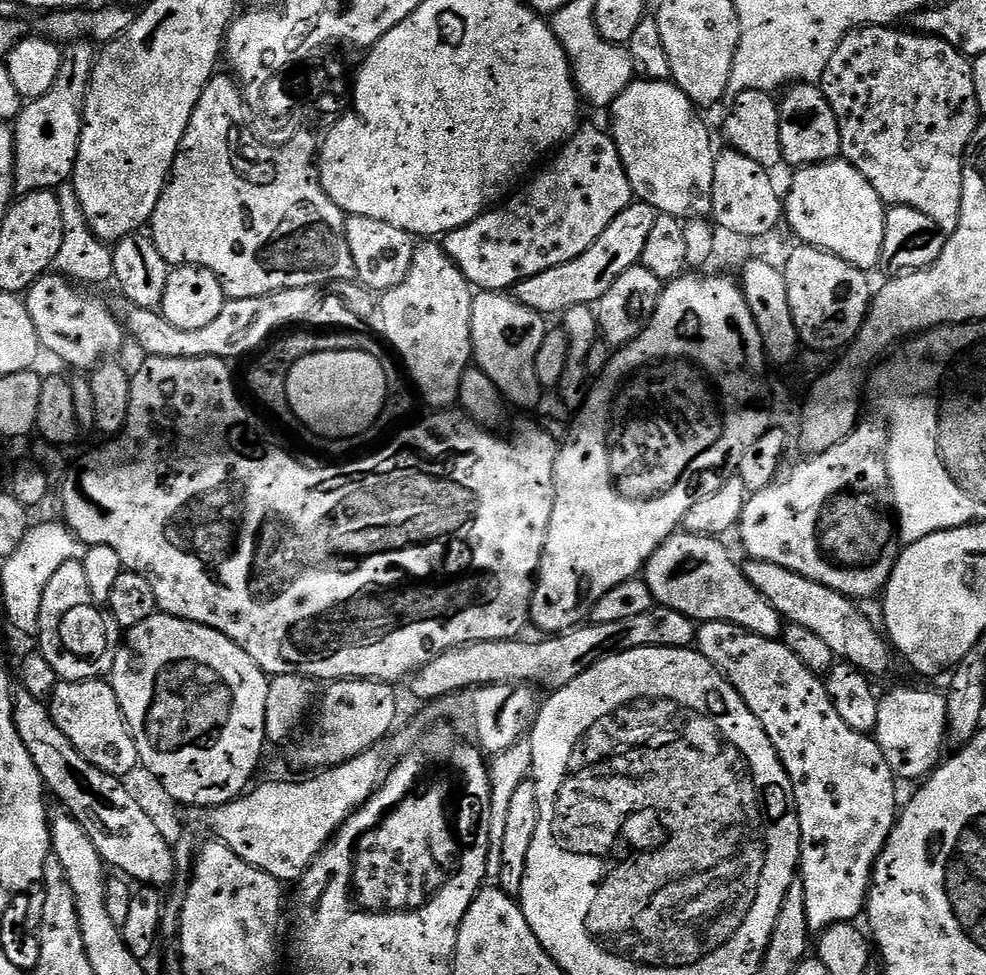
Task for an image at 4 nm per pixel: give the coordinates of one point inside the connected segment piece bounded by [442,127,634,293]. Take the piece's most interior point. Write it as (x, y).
(561, 212)

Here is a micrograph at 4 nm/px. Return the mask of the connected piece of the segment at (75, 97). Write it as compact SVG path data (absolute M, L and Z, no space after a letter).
M81 38L69 43L63 49L64 61L58 70L58 78L54 78L54 86L42 94L42 98L27 101L21 107L19 116L14 121L14 188L17 193L46 192L56 190L60 184L71 181L72 171L78 158L80 135L84 129L84 103L88 87L92 81L92 68L96 65L98 48L93 41Z

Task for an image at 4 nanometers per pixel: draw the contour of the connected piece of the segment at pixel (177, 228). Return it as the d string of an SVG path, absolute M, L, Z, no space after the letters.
M223 74L213 76L206 90L202 90L202 98L198 98L198 106L194 106L194 114L190 114L190 126L186 126L186 134L182 138L182 146L176 155L172 175L168 178L168 185L164 187L162 198L158 198L158 206L150 221L150 229L152 228L150 239L154 242L154 246L158 246L158 254L162 254L162 258L170 266L210 270L220 279L224 295L230 300L254 298L283 288L320 288L337 284L340 280L356 280L354 254L350 254L350 242L346 242L346 226L344 225L346 213L328 197L326 190L320 184L319 138L317 139L314 133L306 130L307 128L300 128L290 135L288 141L269 147L269 152L254 144L248 149L244 148L244 128L248 118L250 122L250 109L242 95L241 85L235 79L232 78L232 80Z

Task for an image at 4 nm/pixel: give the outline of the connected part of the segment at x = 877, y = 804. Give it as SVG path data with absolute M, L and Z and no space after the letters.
M703 622L699 625L696 633L695 647L724 675L725 680L732 685L732 689L744 699L748 709L760 719L760 725L766 730L766 734L770 738L770 742L792 783L794 798L796 799L796 813L800 819L798 879L803 882L806 890L806 920L809 933L819 934L835 924L847 924L855 921L857 919L855 916L859 912L861 915L865 911L868 903L868 889L872 887L872 870L876 867L876 860L882 854L882 850L886 846L898 819L898 804L896 808L898 781L893 776L882 750L876 745L875 739L871 735L850 730L850 726L846 726L846 722L842 722L842 714L838 714L838 710L834 710L834 702L828 693L827 683L817 673L810 671L802 662L802 658L795 656L780 640L762 638L758 634L730 622Z

